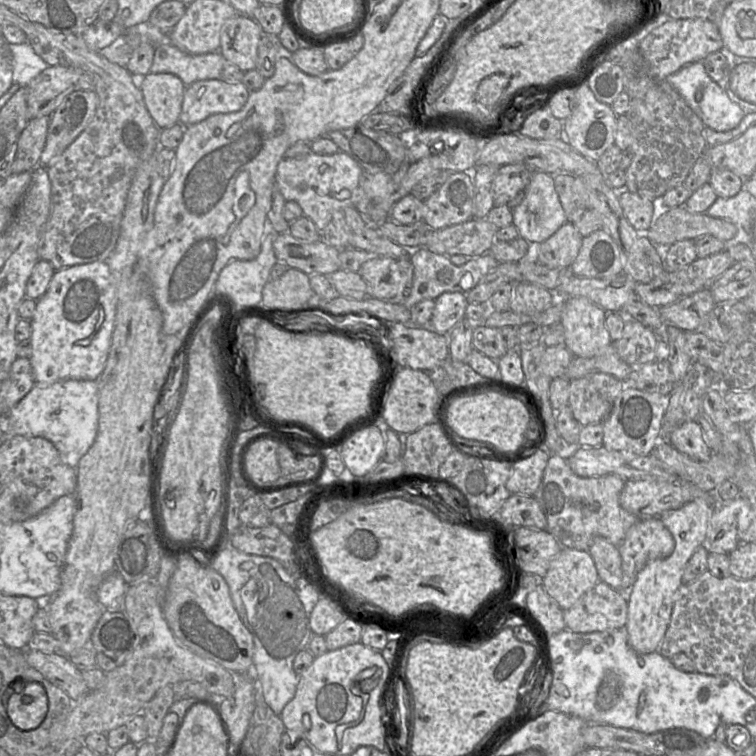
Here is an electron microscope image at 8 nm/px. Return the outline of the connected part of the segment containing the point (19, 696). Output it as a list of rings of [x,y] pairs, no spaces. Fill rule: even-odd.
[[[13,683],[13,694],[8,700],[7,714],[15,727],[28,731],[36,729],[45,719],[47,710],[47,693],[40,683]]]

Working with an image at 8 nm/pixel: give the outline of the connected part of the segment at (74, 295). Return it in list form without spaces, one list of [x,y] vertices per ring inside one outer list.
[[[95,261],[55,271],[46,293],[37,300],[33,318],[30,320],[32,355],[29,359],[35,383],[53,384],[64,379],[97,381],[108,358],[116,312],[115,277],[105,261]]]

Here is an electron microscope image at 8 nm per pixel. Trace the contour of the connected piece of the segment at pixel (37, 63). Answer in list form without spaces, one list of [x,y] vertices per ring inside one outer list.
[[[28,43],[9,45],[9,58],[12,65],[12,84],[28,86],[49,65]]]

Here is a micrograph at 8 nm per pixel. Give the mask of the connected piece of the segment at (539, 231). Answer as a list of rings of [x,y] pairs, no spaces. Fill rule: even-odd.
[[[535,171],[521,203],[511,209],[519,236],[529,243],[542,243],[567,222],[554,185],[554,176]]]

